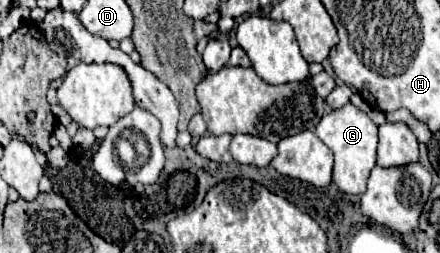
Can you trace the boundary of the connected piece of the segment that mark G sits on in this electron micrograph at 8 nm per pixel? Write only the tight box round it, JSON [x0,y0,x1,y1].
[314,103,378,195]

